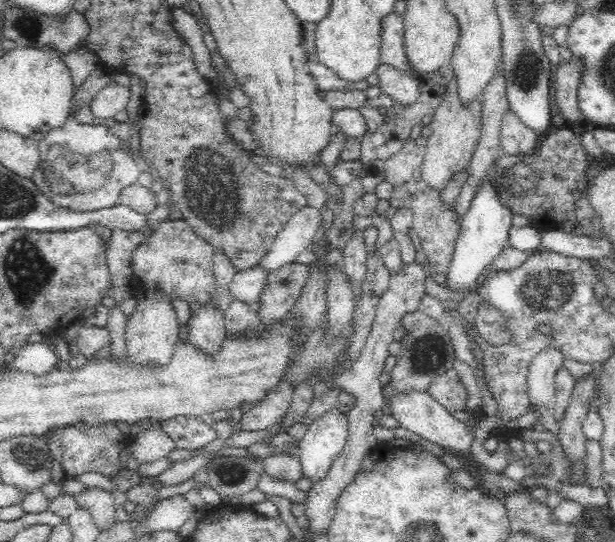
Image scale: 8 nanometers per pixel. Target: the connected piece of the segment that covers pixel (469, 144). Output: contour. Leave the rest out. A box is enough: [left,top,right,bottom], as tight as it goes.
[420,81,481,192]

